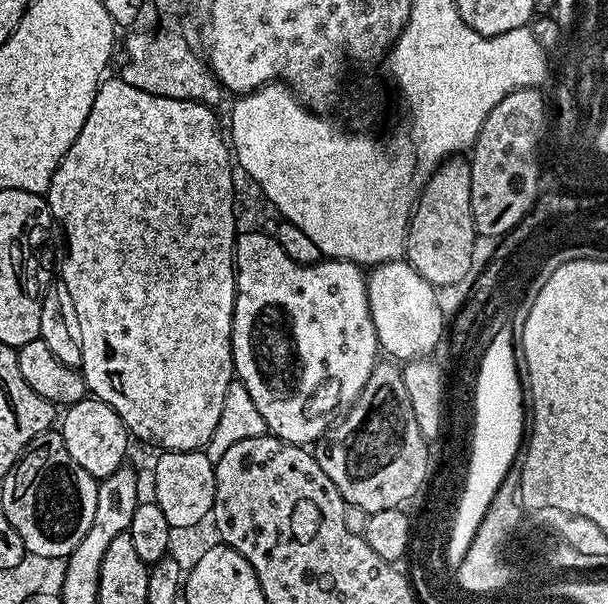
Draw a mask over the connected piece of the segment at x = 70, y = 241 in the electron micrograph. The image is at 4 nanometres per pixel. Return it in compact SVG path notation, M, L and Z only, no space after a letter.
M121 78L103 79L96 90L96 98L92 102L92 110L88 110L88 118L84 118L84 130L76 134L76 142L64 154L60 166L52 174L52 182L46 193L46 202L50 206L51 217L62 227L66 235L66 257L62 260L61 283L65 284L68 294L72 294L72 302L76 306L76 314L80 318L80 342L82 343L82 366L81 374L86 380L89 395L95 400L104 402L116 410L116 414L124 422L127 433L135 441L149 444L158 450L165 451L192 451L194 449L205 449L206 444L212 438L216 430L216 422L220 422L220 414L224 410L224 398L228 394L230 385L235 383L236 373L234 370L234 355L232 354L232 322L234 321L234 273L230 271L230 195L232 195L232 180L235 173L232 168L232 152L228 147L227 137L218 129L218 116L213 107L200 102L188 102L180 98L164 98L156 94L148 94L144 90L136 90L136 86L128 86Z

